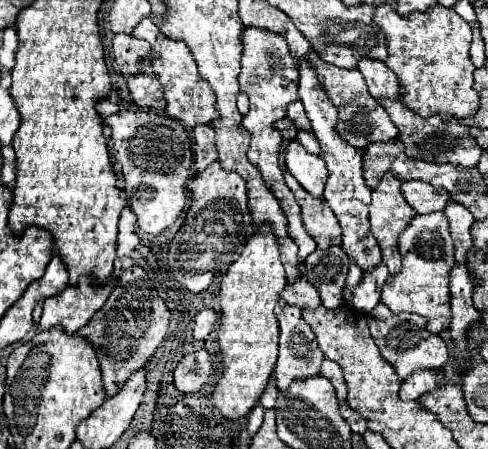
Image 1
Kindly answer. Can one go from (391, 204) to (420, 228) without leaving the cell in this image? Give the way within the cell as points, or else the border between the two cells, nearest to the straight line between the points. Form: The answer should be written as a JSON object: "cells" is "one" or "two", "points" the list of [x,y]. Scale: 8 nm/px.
{"cells":"two","points":[[390,276],[395,276],[402,271],[402,253],[399,251],[398,240],[402,236],[403,231],[407,230],[411,221],[416,217],[416,214]]}

